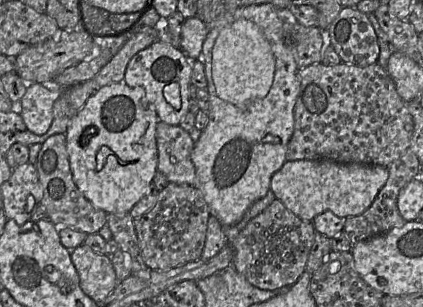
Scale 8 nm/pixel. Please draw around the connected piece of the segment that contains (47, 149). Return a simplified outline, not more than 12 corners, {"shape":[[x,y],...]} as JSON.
{"shape":[[65,134],[42,143],[34,166],[41,205],[58,228],[95,234],[107,213],[74,182]]}

